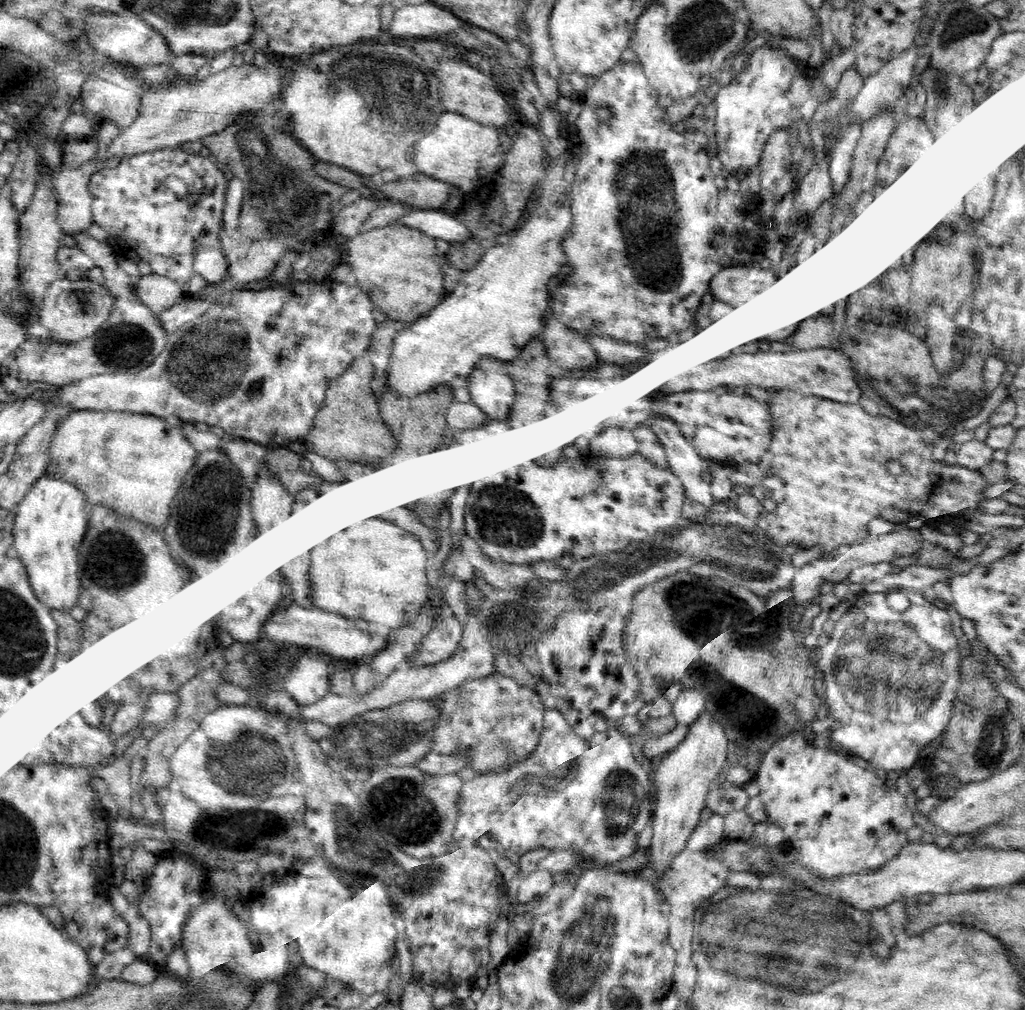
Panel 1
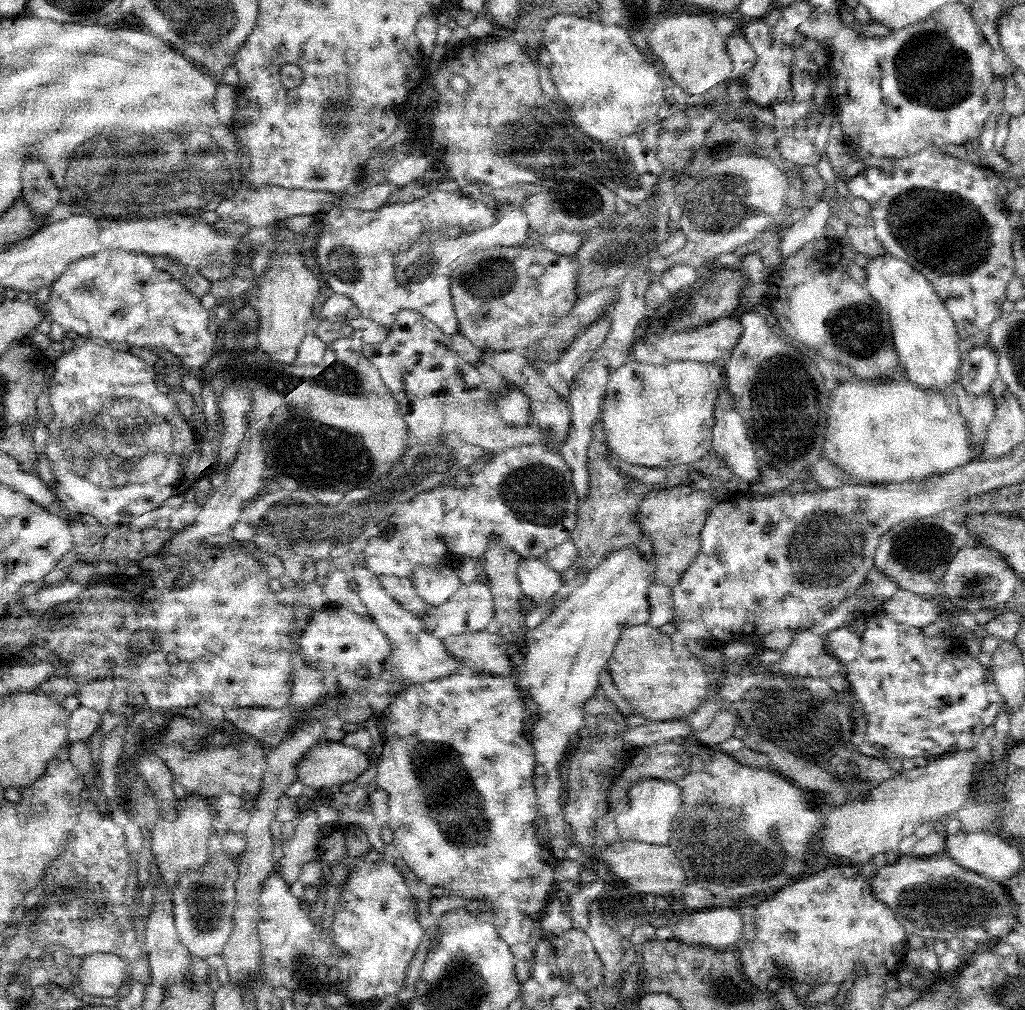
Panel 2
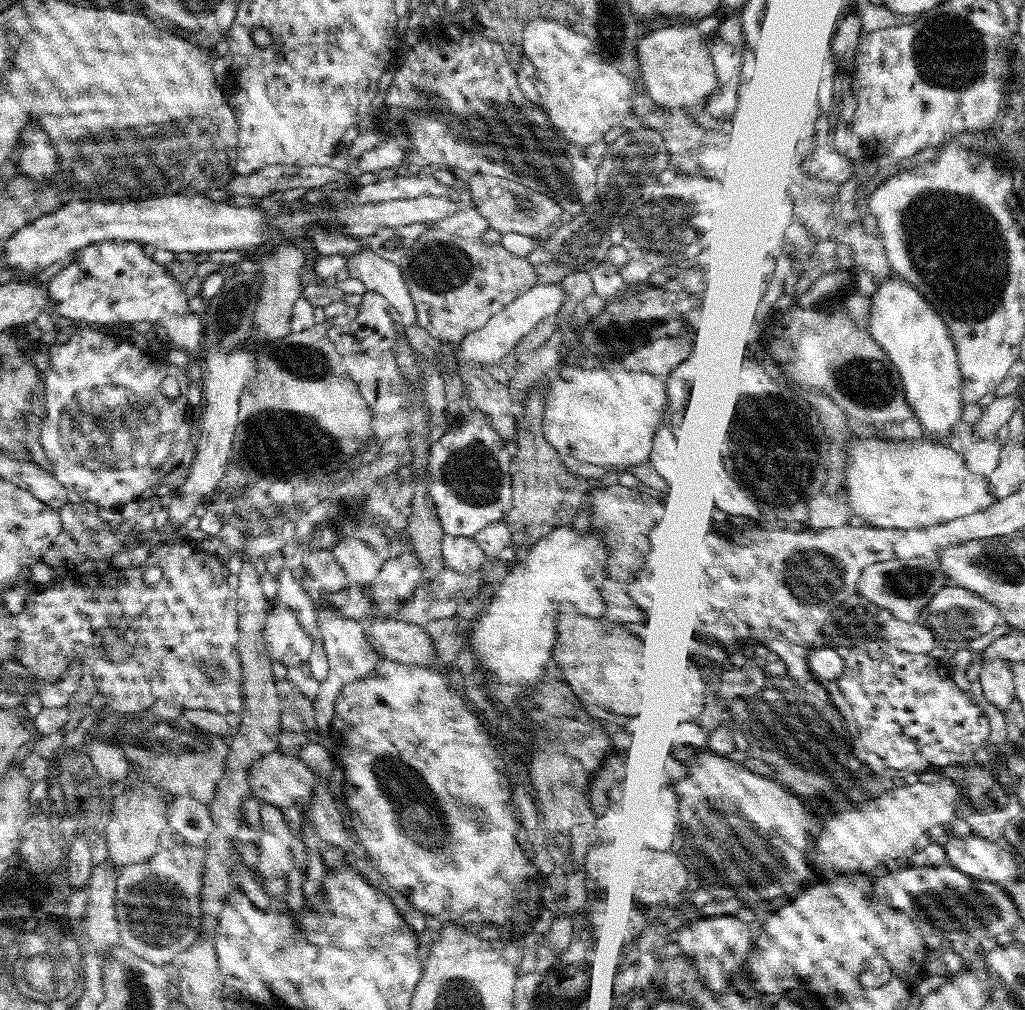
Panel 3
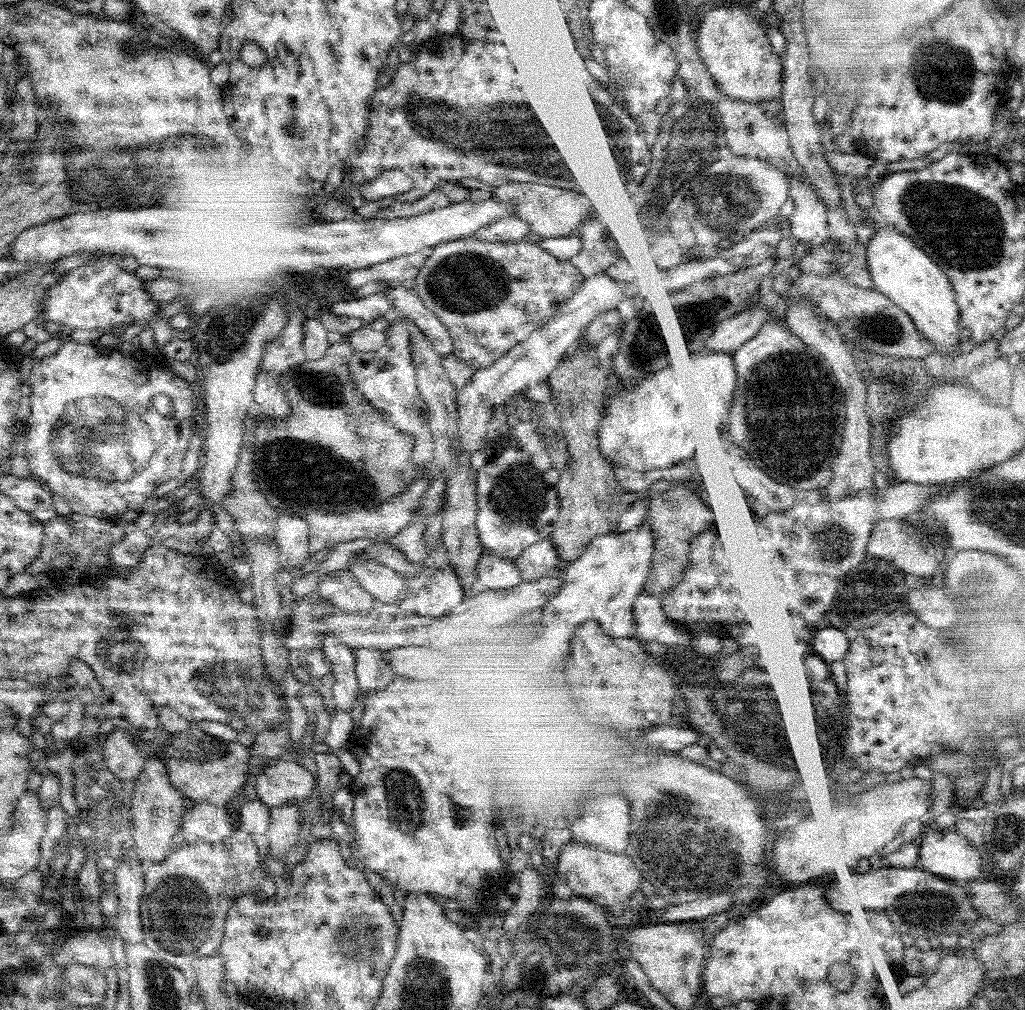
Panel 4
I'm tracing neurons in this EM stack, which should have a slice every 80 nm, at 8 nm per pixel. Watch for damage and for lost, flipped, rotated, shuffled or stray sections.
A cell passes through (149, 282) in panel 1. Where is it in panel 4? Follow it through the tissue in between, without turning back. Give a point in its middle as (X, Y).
(935, 607)

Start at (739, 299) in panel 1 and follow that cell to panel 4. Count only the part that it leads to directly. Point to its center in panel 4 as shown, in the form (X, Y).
(286, 784)

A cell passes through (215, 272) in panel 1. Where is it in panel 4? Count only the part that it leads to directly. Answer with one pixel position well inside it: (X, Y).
(832, 644)

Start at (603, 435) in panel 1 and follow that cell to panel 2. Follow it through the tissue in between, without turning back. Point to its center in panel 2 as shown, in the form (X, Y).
(435, 585)

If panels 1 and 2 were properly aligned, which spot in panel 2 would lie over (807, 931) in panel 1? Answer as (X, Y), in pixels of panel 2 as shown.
(117, 186)

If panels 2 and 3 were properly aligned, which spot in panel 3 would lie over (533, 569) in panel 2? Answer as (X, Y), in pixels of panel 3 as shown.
(462, 555)

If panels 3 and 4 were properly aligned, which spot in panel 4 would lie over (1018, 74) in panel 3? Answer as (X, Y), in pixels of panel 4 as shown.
(1012, 93)

